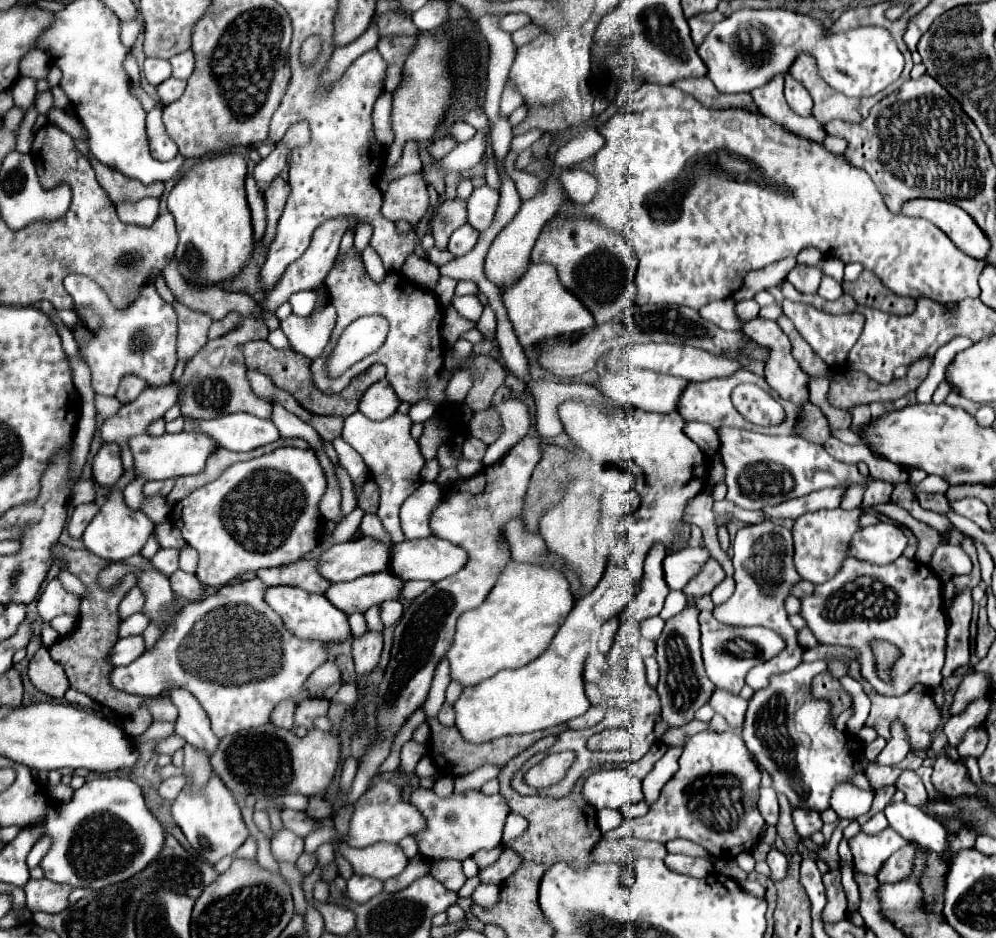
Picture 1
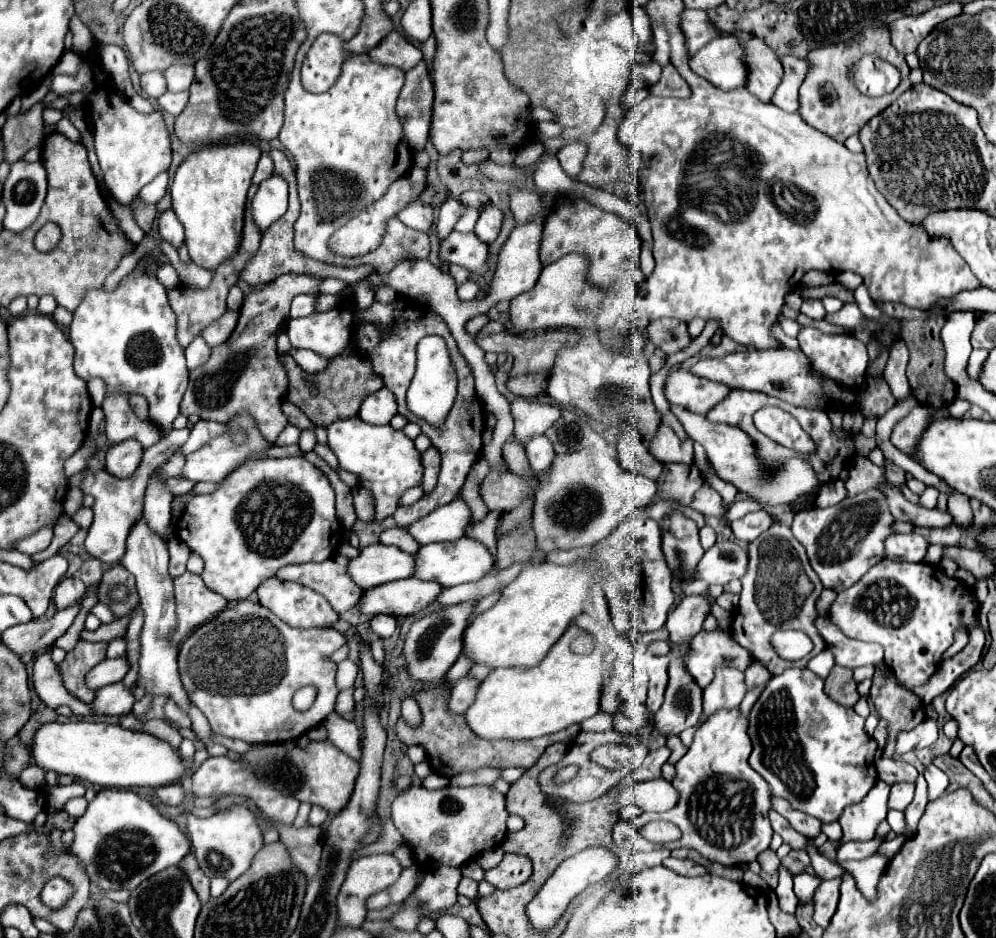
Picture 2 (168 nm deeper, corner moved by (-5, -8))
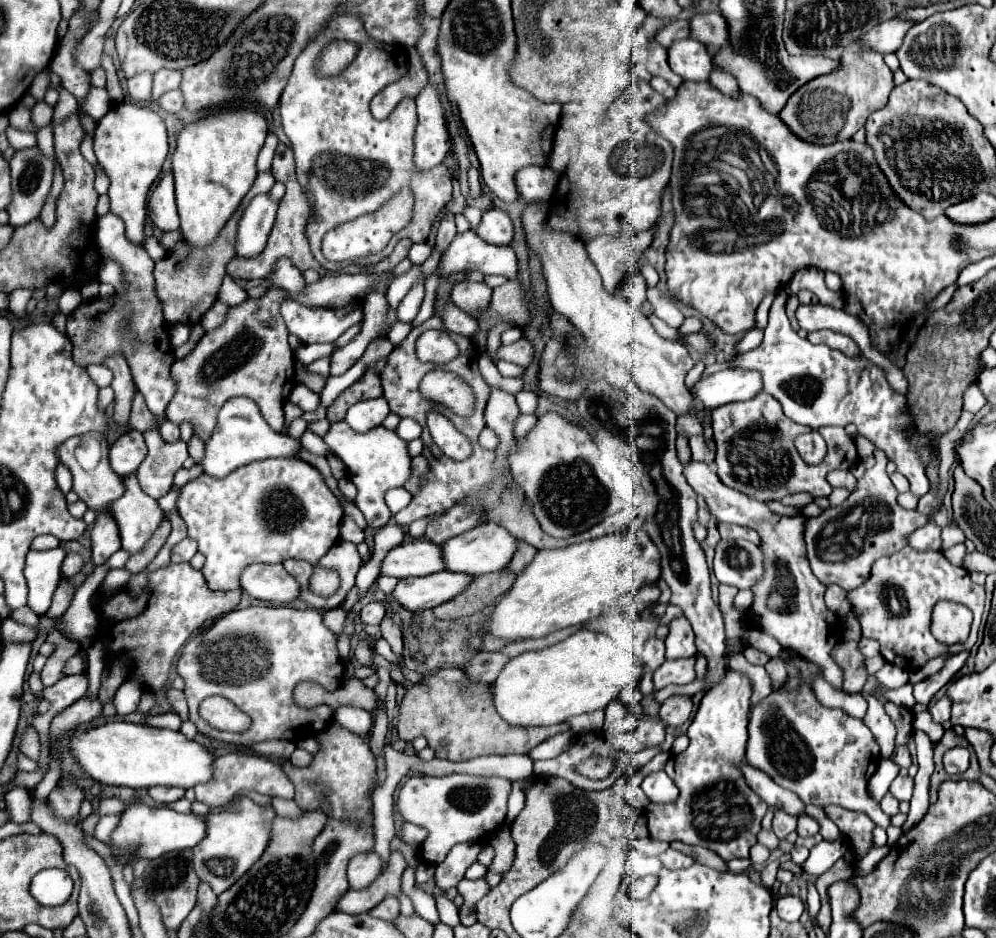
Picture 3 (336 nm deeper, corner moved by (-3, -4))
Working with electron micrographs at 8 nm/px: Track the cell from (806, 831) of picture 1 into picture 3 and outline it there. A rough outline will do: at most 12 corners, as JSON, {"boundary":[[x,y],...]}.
{"boundary":[[742,763],[750,789],[770,807],[794,817],[804,815],[804,803],[776,785],[766,773]]}

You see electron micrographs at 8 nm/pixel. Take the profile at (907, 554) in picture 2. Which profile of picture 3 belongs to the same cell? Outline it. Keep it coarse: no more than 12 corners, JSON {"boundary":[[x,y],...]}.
{"boundary":[[932,521],[908,537],[908,547],[940,549],[940,527]]}

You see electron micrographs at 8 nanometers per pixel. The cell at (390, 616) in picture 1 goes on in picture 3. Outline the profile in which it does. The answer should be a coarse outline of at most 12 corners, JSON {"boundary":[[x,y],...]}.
{"boundary":[[368,603],[360,611],[366,625],[380,625],[386,609],[382,603]]}

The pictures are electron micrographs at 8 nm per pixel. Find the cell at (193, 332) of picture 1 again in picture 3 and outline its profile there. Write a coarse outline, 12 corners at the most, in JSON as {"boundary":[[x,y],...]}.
{"boundary":[[258,173],[218,239],[180,241],[156,263],[156,293],[168,325],[194,325],[218,299],[236,255],[238,221],[268,193]]}

